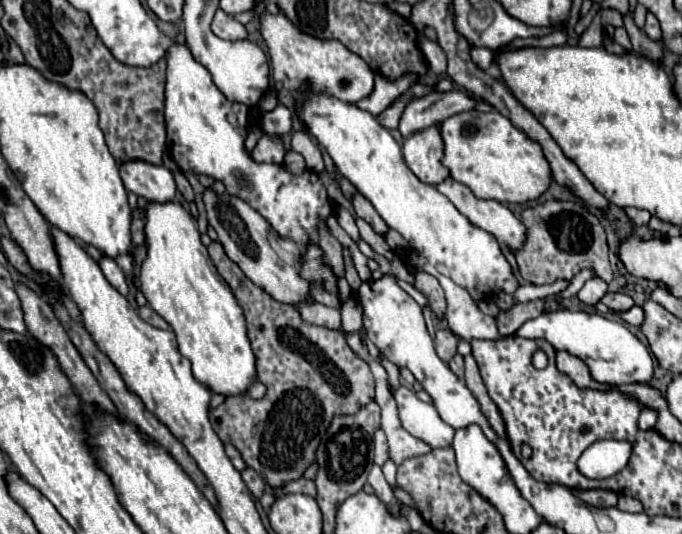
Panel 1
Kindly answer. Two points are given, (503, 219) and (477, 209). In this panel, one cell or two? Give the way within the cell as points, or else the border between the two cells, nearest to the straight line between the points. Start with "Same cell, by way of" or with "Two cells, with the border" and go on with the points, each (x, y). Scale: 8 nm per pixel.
Same cell, by way of (489, 216)

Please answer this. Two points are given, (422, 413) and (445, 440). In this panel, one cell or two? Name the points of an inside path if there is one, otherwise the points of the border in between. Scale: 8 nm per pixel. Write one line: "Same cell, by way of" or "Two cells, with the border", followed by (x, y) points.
Same cell, by way of (432, 429)

